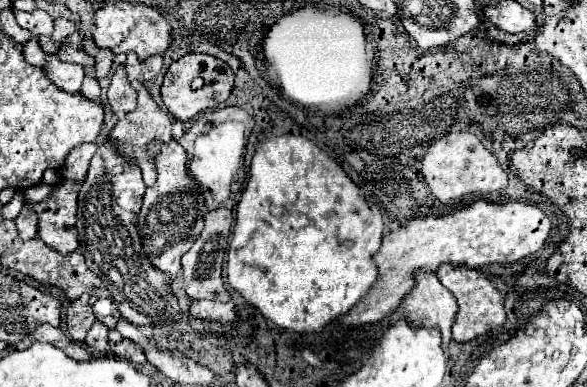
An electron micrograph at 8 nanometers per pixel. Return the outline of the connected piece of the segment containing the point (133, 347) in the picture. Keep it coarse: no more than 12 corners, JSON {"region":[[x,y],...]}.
{"region":[[131,339],[113,345],[113,353],[143,365],[147,361],[141,345]]}

